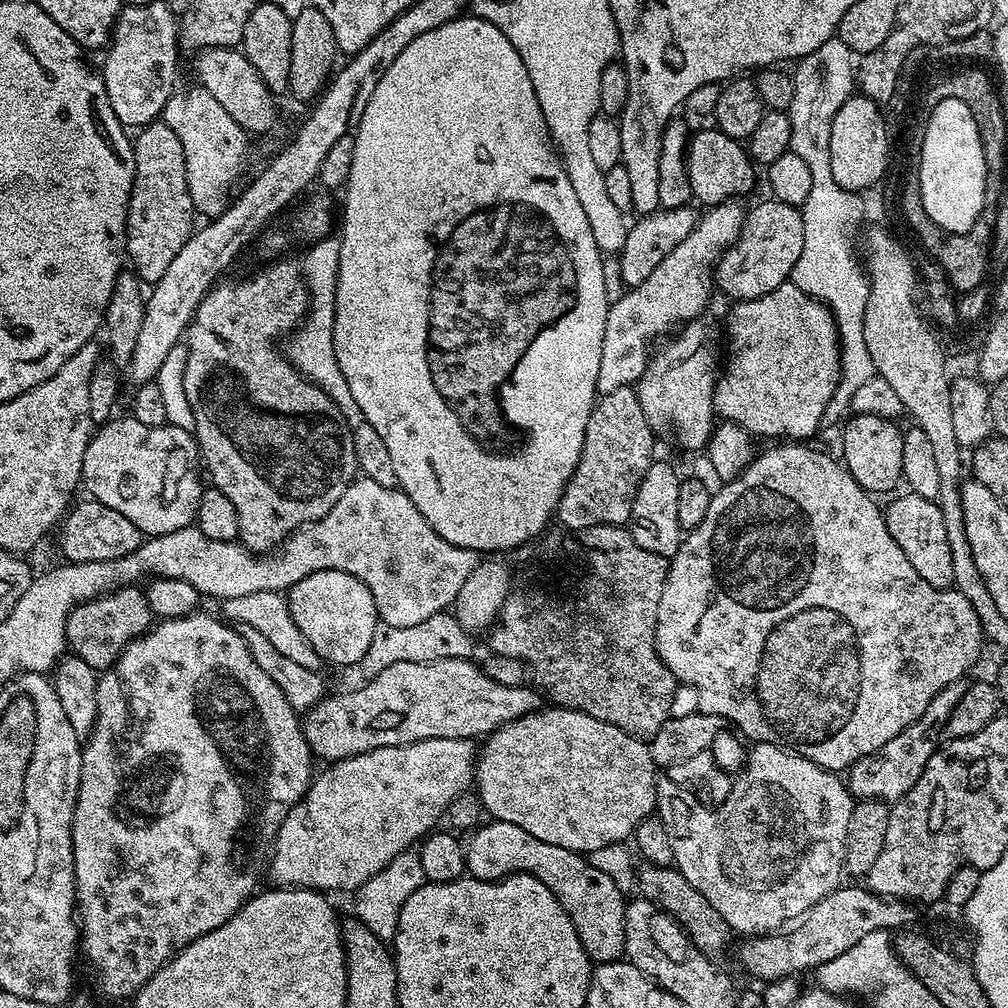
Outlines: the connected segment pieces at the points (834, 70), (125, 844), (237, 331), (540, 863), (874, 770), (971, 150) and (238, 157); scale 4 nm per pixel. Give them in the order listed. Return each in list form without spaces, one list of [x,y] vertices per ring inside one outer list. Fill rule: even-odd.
[[[833,38],[822,42],[822,46],[818,46],[818,50],[803,56],[795,68],[796,70],[794,69],[791,73],[794,84],[793,104],[787,110],[792,127],[790,151],[798,154],[798,158],[804,159],[806,166],[810,166],[810,174],[814,177],[814,186],[810,188],[810,195],[800,208],[802,230],[804,231],[802,255],[798,257],[798,262],[794,262],[790,283],[798,286],[803,292],[815,296],[817,300],[821,300],[832,311],[832,317],[836,322],[836,331],[840,338],[840,381],[826,406],[823,423],[825,425],[838,423],[837,425],[839,425],[849,415],[849,404],[856,391],[876,375],[874,358],[870,358],[870,350],[866,350],[866,326],[864,325],[866,302],[868,301],[868,274],[858,255],[857,245],[856,248],[852,245],[852,233],[860,228],[856,222],[860,206],[856,200],[846,198],[850,190],[838,186],[838,182],[834,182],[834,174],[830,170],[830,122],[834,122],[834,114],[837,114],[838,110],[842,110],[848,97],[853,95],[854,54],[839,38]]]
[[[204,610],[191,612],[189,616],[183,616],[177,620],[160,620],[155,626],[149,628],[144,635],[139,636],[136,640],[131,640],[124,647],[124,653],[112,663],[111,668],[100,676],[98,682],[98,718],[94,722],[92,733],[88,735],[88,739],[82,748],[82,778],[80,779],[80,789],[78,790],[74,822],[72,823],[72,845],[74,846],[76,906],[78,909],[78,927],[82,933],[82,952],[83,955],[84,952],[88,955],[88,960],[92,963],[93,970],[96,971],[96,984],[100,987],[101,994],[109,996],[112,1000],[125,999],[124,1001],[127,1001],[135,996],[144,983],[150,978],[154,978],[156,971],[167,964],[173,956],[177,956],[187,944],[202,938],[202,934],[210,934],[210,930],[218,930],[218,926],[222,926],[222,922],[234,918],[237,910],[256,895],[261,887],[260,872],[262,876],[266,868],[266,861],[270,856],[270,845],[275,841],[280,823],[285,820],[293,806],[303,801],[304,795],[308,792],[308,785],[314,779],[314,771],[312,772],[314,757],[304,737],[301,717],[290,706],[290,702],[286,702],[286,694],[282,694],[282,690],[278,690],[277,684],[262,670],[262,666],[254,658],[254,654],[250,654],[248,643],[242,639],[239,631],[231,623],[225,622],[223,619],[220,620],[207,616]]]
[[[273,259],[268,262],[265,268],[258,269],[253,276],[244,276],[241,280],[225,279],[223,282],[217,283],[208,295],[202,298],[202,302],[196,313],[193,314],[192,323],[188,326],[186,333],[188,348],[184,374],[186,398],[190,398],[190,406],[194,414],[194,435],[200,450],[200,458],[207,475],[208,472],[212,475],[211,487],[222,490],[222,494],[226,494],[226,498],[230,498],[230,502],[234,502],[234,508],[238,510],[239,543],[257,554],[267,554],[273,548],[279,548],[299,528],[303,528],[306,524],[312,524],[318,518],[330,514],[334,502],[338,502],[338,498],[342,498],[342,494],[346,494],[346,490],[358,476],[356,455],[354,454],[354,438],[352,437],[353,425],[348,424],[346,418],[342,418],[338,406],[334,406],[334,398],[330,398],[330,394],[326,394],[314,382],[307,380],[288,361],[281,345],[280,348],[276,345],[280,339],[283,341],[285,337],[295,332],[300,327],[301,320],[305,319],[308,314],[308,287],[304,284],[301,265],[297,261],[295,264],[292,260],[284,259]]]
[[[492,820],[487,823],[481,823],[466,840],[464,857],[468,863],[466,872],[471,879],[503,880],[513,874],[538,878],[538,882],[546,885],[550,894],[558,898],[570,922],[574,922],[589,960],[596,964],[612,964],[624,956],[626,896],[607,874],[594,870],[592,863],[581,853],[562,846],[550,846],[550,842],[534,838],[534,834],[526,834],[522,826],[514,826],[514,822]]]
[[[961,679],[954,680],[942,690],[938,690],[938,694],[934,694],[934,699],[930,701],[930,706],[926,706],[919,718],[902,730],[902,734],[894,734],[894,738],[890,738],[886,746],[874,750],[874,754],[866,754],[866,758],[854,762],[852,767],[847,769],[848,791],[856,800],[895,802],[908,793],[910,786],[914,786],[914,782],[922,778],[926,762],[930,762],[930,758],[940,747],[944,723],[950,718],[955,704],[962,698],[965,687],[965,681]]]
[[[948,100],[948,104],[940,104],[940,108],[936,108],[936,116],[932,116],[932,128],[928,128],[928,144],[924,144],[922,190],[924,204],[928,204],[926,214],[945,233],[968,232],[984,209],[987,164],[984,147],[976,144],[976,119],[968,116],[968,111],[970,106],[964,108],[964,104],[956,104],[956,100]]]
[[[199,86],[188,88],[185,92],[183,90],[173,92],[164,107],[162,123],[170,126],[170,130],[174,130],[174,134],[178,134],[178,142],[182,142],[182,154],[186,166],[186,186],[190,190],[193,209],[199,215],[201,212],[204,218],[220,216],[230,203],[230,197],[233,195],[232,187],[235,186],[236,179],[244,172],[244,163],[248,160],[249,133],[245,132],[242,126],[238,126],[238,122],[234,122],[234,118],[230,118],[230,114],[226,114],[225,108],[205,88]]]

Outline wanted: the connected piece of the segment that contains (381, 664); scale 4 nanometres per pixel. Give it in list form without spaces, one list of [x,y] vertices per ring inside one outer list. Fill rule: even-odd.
[[[446,610],[431,615],[427,620],[418,622],[414,626],[396,627],[379,621],[370,640],[370,647],[360,659],[358,670],[361,670],[363,679],[372,679],[395,662],[408,661],[421,664],[448,657],[471,659],[474,650],[472,640],[473,637],[457,622],[453,613]]]

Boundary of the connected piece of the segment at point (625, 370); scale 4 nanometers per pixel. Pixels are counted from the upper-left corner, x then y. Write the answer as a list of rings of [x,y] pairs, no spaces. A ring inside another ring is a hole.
[[[734,199],[711,205],[705,211],[708,213],[697,219],[694,230],[690,230],[690,234],[686,234],[686,238],[682,238],[682,242],[654,266],[646,282],[621,291],[621,296],[609,303],[606,334],[602,338],[602,362],[598,362],[597,393],[635,385],[648,368],[648,347],[652,339],[667,337],[677,326],[683,326],[703,313],[700,311],[707,306],[708,295],[714,292],[710,269],[736,241],[744,225],[746,208],[740,204],[743,203],[739,199]]]

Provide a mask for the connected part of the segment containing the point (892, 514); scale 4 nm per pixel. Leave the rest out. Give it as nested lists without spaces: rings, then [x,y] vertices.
[[[905,491],[903,495],[898,497],[889,508],[883,509],[890,538],[894,538],[898,546],[902,546],[902,554],[910,558],[914,570],[918,570],[918,574],[922,574],[922,578],[926,578],[930,586],[953,587],[954,565],[950,559],[950,542],[946,540],[945,523],[937,501],[927,500],[910,491]]]

